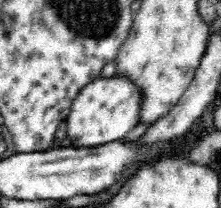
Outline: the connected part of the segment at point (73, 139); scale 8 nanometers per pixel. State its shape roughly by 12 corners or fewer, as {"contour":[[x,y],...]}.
{"contour":[[119,77],[85,85],[66,118],[79,149],[139,124],[139,89]]}

